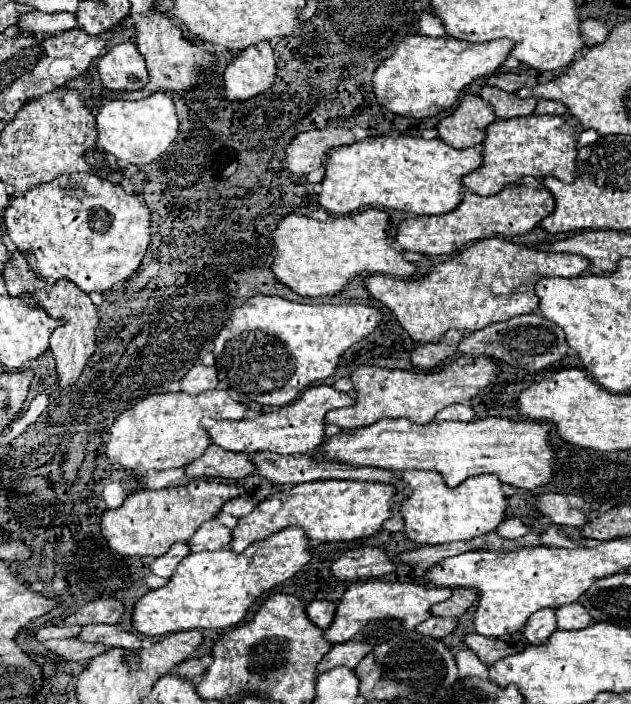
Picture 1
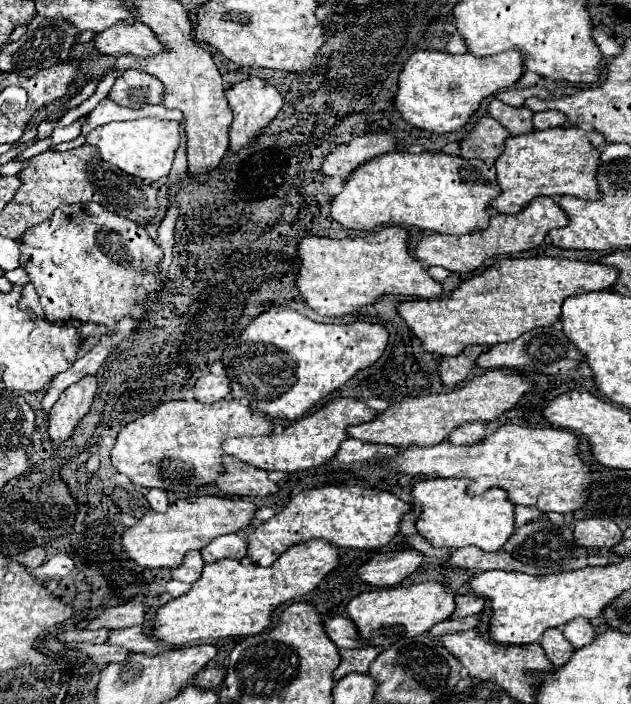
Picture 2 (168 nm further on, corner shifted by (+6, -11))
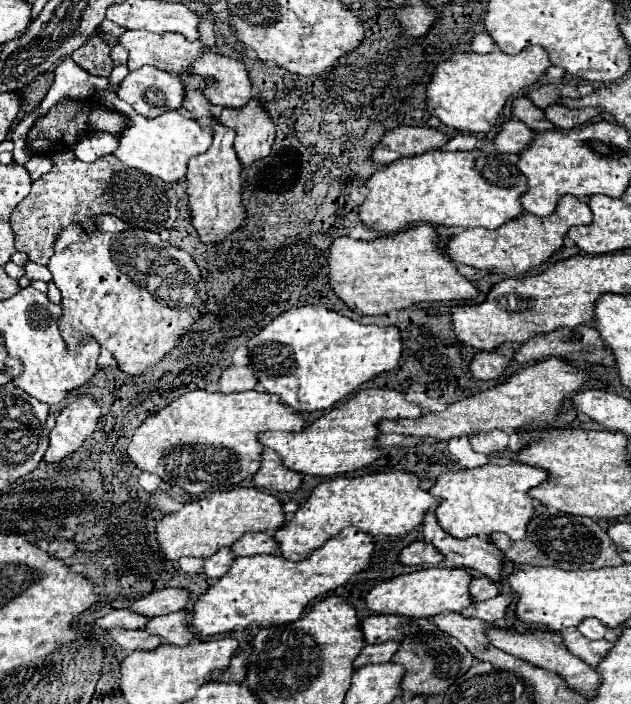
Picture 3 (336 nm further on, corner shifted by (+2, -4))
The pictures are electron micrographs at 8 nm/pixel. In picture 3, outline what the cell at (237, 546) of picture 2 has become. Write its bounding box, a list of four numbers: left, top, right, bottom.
[230,532,278,556]

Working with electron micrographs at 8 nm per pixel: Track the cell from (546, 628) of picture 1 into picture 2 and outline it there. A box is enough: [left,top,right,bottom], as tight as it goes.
[540,629,576,667]

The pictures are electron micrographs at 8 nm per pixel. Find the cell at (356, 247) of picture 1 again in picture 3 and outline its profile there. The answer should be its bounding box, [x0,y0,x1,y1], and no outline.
[328,224,476,314]

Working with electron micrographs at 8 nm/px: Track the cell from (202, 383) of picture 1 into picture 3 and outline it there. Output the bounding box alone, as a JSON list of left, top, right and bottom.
[218,366,256,394]

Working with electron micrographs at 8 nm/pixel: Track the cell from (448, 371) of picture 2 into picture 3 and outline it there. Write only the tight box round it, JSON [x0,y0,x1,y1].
[470,344,520,380]

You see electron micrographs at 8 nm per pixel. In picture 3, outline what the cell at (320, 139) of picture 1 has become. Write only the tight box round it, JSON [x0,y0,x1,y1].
[368,126,448,166]

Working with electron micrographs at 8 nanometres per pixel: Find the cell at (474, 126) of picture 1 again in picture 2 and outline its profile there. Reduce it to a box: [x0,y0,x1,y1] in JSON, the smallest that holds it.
[460,117,510,159]

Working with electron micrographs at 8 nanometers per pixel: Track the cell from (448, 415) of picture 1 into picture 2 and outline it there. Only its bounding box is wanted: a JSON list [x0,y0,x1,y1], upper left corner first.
[450,423,488,445]

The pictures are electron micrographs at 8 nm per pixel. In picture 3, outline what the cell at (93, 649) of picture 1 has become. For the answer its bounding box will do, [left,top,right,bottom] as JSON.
[110,628,162,652]

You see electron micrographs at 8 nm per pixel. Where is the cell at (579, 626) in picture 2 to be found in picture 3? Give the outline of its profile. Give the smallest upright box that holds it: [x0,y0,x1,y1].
[576,618,606,640]

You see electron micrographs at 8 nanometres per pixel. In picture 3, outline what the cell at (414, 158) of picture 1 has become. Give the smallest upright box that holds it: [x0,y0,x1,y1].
[358,150,526,234]

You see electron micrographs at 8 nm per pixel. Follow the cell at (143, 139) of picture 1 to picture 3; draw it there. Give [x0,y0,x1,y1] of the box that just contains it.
[114,110,212,182]

